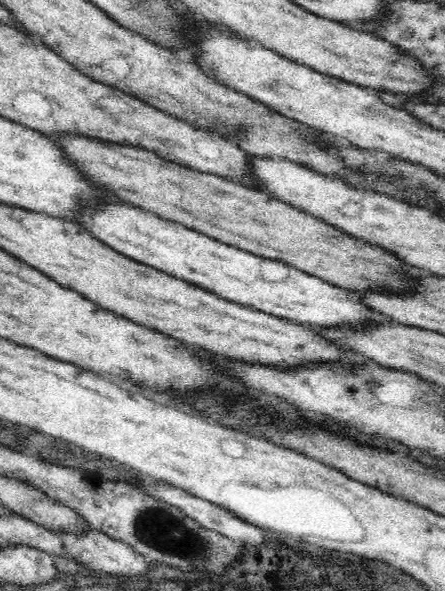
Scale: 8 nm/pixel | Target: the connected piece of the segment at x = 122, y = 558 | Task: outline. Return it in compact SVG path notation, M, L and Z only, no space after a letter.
M90 526L81 531L59 531L57 535L61 538L66 557L79 564L83 563L84 567L93 569L93 571L103 571L103 573L113 573L113 575L143 575L149 569L148 558L137 553L126 543L117 541Z

